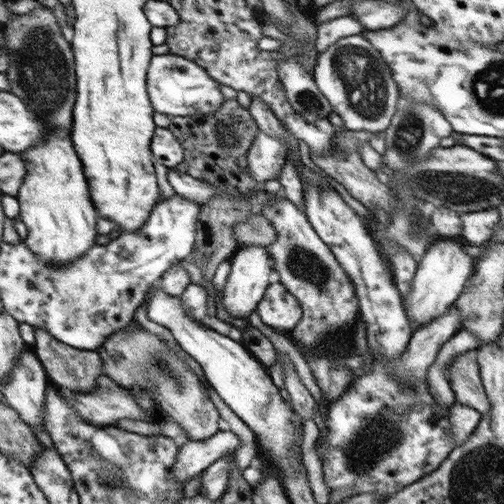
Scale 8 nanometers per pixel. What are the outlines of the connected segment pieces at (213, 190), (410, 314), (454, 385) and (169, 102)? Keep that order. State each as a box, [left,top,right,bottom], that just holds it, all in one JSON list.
[[167,169,217,206],[403,238,475,327],[448,353,490,415],[148,54,225,117]]

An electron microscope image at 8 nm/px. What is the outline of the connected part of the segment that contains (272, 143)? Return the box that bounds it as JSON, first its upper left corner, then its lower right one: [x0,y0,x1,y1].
[247,130,288,187]

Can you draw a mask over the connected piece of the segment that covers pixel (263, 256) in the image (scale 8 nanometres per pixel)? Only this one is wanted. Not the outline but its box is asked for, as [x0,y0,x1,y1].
[218,246,272,319]

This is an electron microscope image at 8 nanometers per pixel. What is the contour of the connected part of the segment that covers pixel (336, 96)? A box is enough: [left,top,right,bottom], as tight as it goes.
[313,35,400,133]

